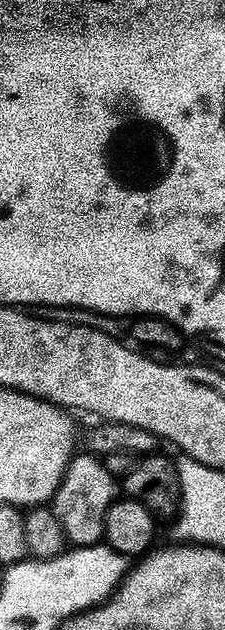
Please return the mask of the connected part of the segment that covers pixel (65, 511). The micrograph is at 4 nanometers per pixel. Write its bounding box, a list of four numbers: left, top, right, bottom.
[51,451,119,546]

